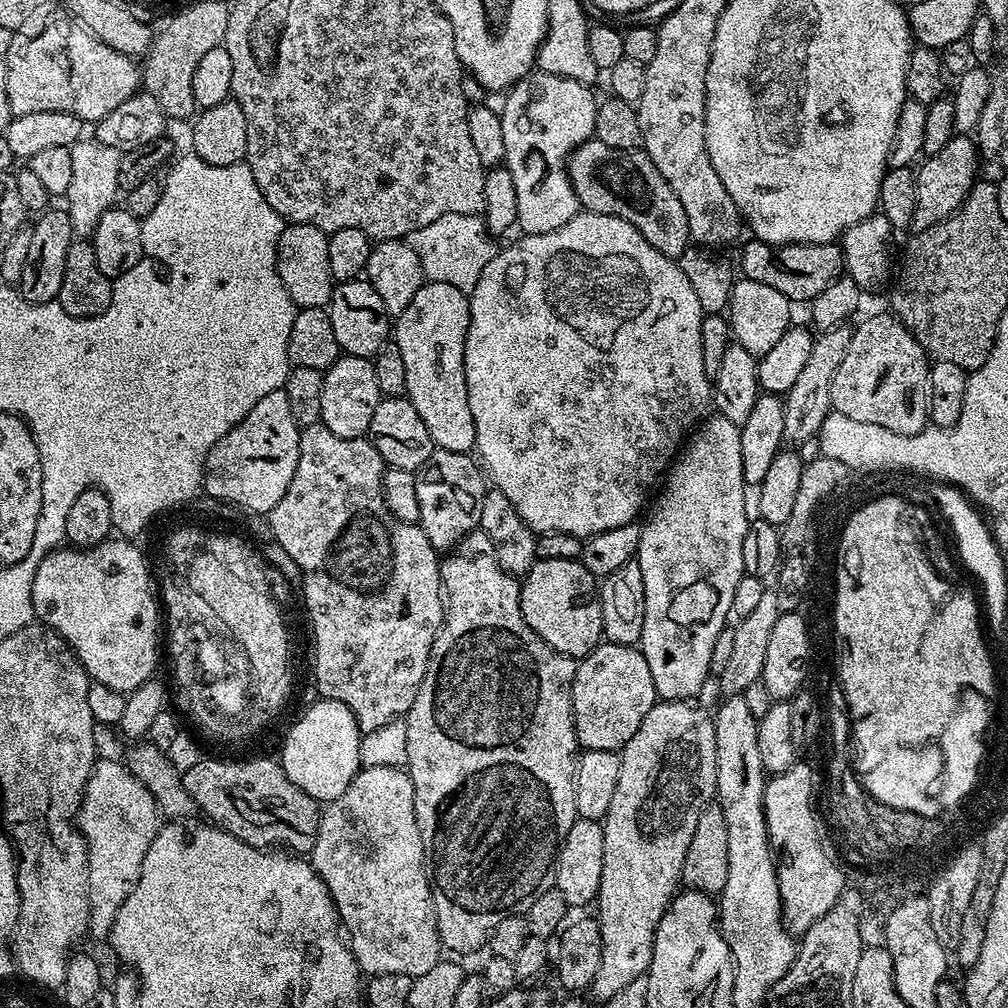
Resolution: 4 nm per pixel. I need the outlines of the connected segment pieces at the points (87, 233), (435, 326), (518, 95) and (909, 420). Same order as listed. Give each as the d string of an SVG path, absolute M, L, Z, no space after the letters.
M81 138L70 148L70 158L74 161L74 174L70 178L66 211L70 218L70 226L77 237L91 237L102 214L106 214L106 210L117 203L116 195L121 195L122 192L120 186L121 155L122 153L114 146L99 144L94 138Z
M426 282L420 287L418 294L414 294L414 302L410 302L410 306L406 306L406 310L402 310L402 314L395 317L394 320L394 343L398 346L398 350L402 350L402 362L406 362L406 399L414 406L414 410L418 410L418 418L426 422L426 430L430 430L430 438L436 448L466 453L471 453L476 447L476 427L474 426L474 414L470 414L470 398L466 390L466 370L464 369L464 343L469 326L470 306L466 293L449 284L431 282Z
M539 70L523 76L518 83L507 89L504 108L499 109L502 122L502 142L506 142L503 167L510 170L514 178L514 194L518 194L519 231L525 236L550 234L558 226L566 226L570 218L581 211L580 200L568 176L568 158L572 151L582 146L594 136L594 118L596 117L597 97L592 97L593 89L582 82L570 78L558 78Z
M887 315L872 316L855 325L846 358L830 382L832 411L846 414L854 422L882 426L899 436L913 436L929 423L930 357L904 323L895 315Z

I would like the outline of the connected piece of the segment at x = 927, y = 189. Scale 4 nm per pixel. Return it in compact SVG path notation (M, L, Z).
M957 134L950 138L950 142L946 142L946 146L942 146L942 150L938 150L938 154L927 157L915 169L916 209L910 225L913 233L926 230L946 217L953 216L964 205L964 199L970 194L972 185L977 183L976 167L980 163L982 160L975 139L968 134Z

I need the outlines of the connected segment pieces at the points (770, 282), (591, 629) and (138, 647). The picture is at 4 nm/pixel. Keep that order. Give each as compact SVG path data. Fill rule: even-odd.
M752 238L743 248L740 264L747 279L763 282L766 286L774 286L786 294L786 298L793 302L810 302L830 282L834 282L840 276L845 275L845 262L843 250L839 243L830 244L782 244L773 246Z
M546 558L537 560L520 585L520 605L526 622L547 644L556 652L561 652L573 658L583 658L597 648L604 640L602 626L602 606L598 595L597 577L586 570L579 560L566 558Z
M109 538L100 544L84 546L61 546L47 556L41 562L32 583L32 611L35 619L39 623L45 624L47 628L52 628L61 638L72 648L78 659L84 664L89 677L95 683L110 686L110 690L118 690L125 694L138 690L148 680L157 675L156 672L156 604L158 608L158 596L154 591L154 576L148 573L148 564L144 561L144 556L135 548L133 541L128 538Z

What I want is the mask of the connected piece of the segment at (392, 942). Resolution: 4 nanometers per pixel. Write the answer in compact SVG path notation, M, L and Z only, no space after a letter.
M374 766L373 768L361 767L356 773L356 777L338 794L338 798L327 801L323 805L320 814L320 825L318 826L318 838L311 842L312 856L310 863L312 869L326 882L326 890L330 890L330 898L334 902L337 914L340 915L340 922L343 931L346 933L348 947L351 948L356 965L359 966L361 973L369 977L381 976L382 974L406 974L410 977L426 974L426 970L439 964L442 959L442 945L438 926L436 925L436 911L432 901L432 885L429 873L426 871L426 857L424 855L424 843L422 834L418 830L418 822L414 814L414 782L409 778L407 771L403 767Z

